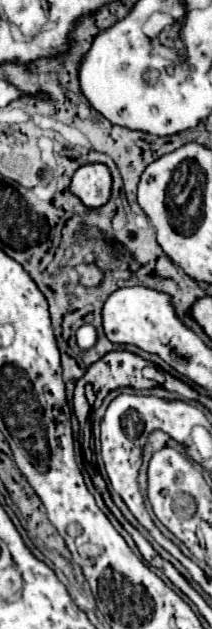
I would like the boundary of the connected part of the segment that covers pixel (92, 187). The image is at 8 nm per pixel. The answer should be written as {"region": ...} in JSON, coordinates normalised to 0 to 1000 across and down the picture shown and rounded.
{"region":[[[401,259],[382,262],[325,294],[325,304],[382,316],[382,323],[420,332],[467,332],[486,320],[524,310],[524,275],[486,259]]]}

